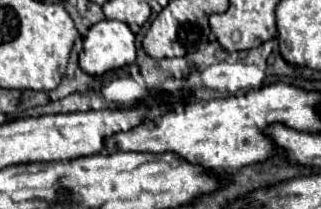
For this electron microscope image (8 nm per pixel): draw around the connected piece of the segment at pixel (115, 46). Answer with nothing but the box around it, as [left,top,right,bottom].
[79,19,136,75]

